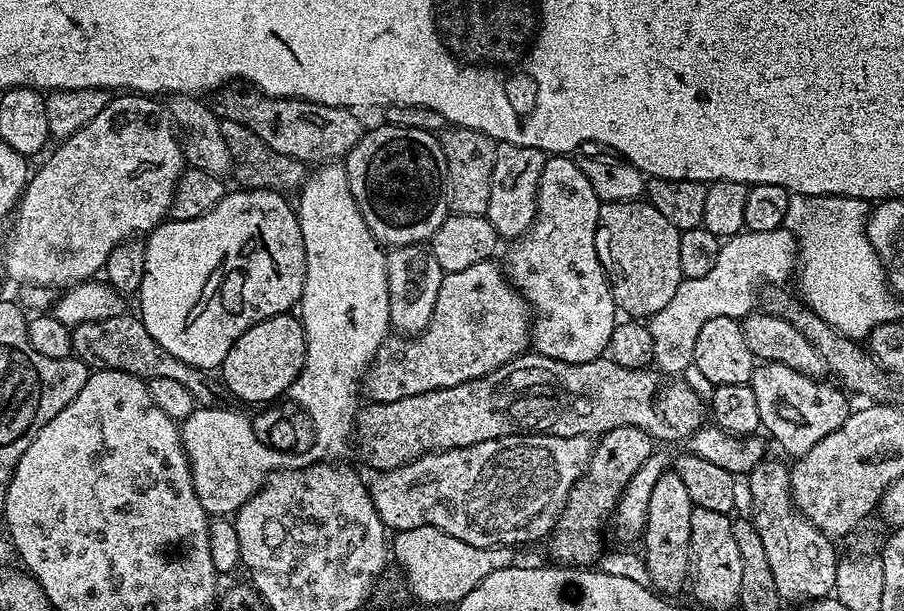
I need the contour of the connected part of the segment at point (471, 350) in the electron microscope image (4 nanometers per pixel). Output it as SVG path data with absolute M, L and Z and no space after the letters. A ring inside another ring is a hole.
M486 259L482 262L474 262L474 266L470 266L466 270L445 272L442 278L442 286L438 286L438 302L434 302L434 314L430 318L430 326L426 326L426 330L418 336L407 337L403 334L389 335L388 339L384 341L383 346L378 350L378 354L372 359L372 364L368 368L368 371L365 372L362 381L363 391L366 393L369 401L377 404L389 404L390 402L398 402L398 398L410 398L414 394L426 394L430 390L446 390L450 386L462 386L462 382L482 378L486 374L498 370L498 366L502 366L514 358L523 356L529 351L530 341L532 339L533 313L530 311L528 303L524 301L524 297L508 281L508 277L504 275L501 265L499 263L492 263L493 261L491 259Z

